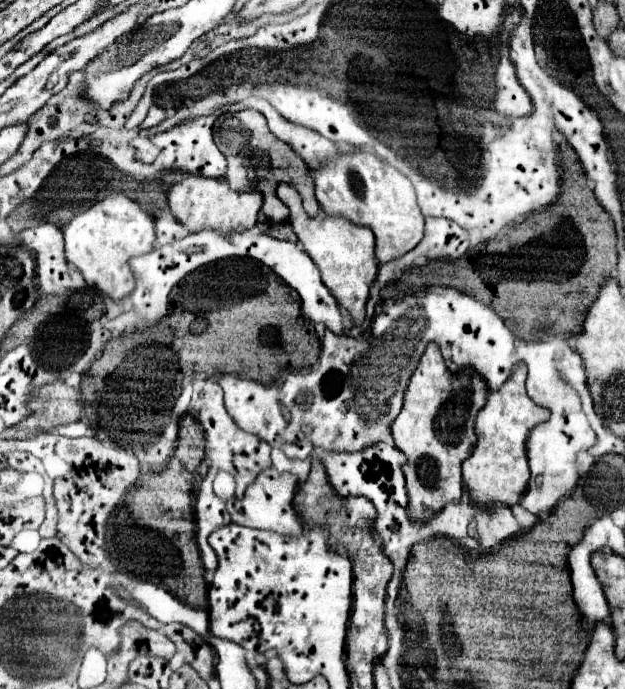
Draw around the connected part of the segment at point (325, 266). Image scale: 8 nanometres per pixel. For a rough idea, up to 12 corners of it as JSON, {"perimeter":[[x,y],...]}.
{"perimeter":[[288,184],[278,198],[324,286],[352,324],[378,276],[372,230],[310,218]]}

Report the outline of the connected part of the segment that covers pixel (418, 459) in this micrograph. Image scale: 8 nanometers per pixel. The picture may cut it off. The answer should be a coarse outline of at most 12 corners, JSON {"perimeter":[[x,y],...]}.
{"perimeter":[[430,344],[392,424],[408,516],[460,502],[488,386]]}

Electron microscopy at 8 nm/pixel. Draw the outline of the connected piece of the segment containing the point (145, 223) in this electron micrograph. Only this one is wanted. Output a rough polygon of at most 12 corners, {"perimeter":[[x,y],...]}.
{"perimeter":[[116,192],[64,228],[66,260],[112,300],[128,260],[154,248],[154,218]]}

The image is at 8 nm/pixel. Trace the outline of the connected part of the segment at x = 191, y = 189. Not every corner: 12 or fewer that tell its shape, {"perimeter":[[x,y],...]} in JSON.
{"perimeter":[[184,174],[168,202],[190,232],[256,224],[260,192]]}

